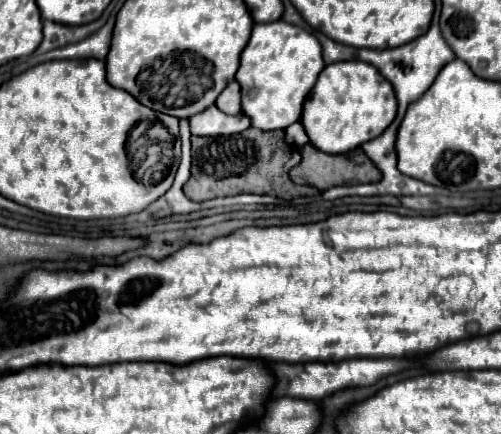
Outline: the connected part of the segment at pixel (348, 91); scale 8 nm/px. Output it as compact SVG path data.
M338 61L326 65L318 75L312 95L304 101L300 123L310 135L310 143L324 153L348 153L380 135L396 117L396 99L390 83L378 75L376 67L362 61Z

